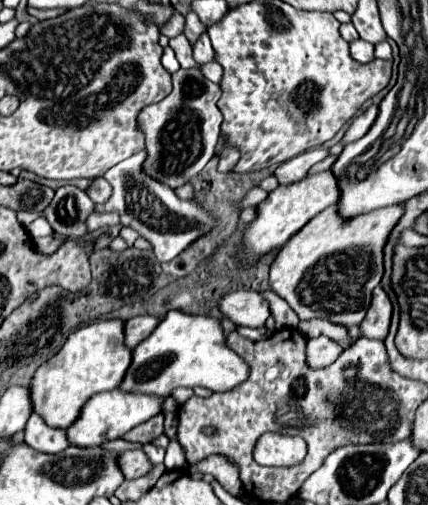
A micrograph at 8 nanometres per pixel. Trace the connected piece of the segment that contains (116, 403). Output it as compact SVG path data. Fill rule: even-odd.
M120 389L98 393L86 401L76 423L66 429L66 437L70 437L70 445L80 445L80 447L102 445L104 441L118 439L124 433L128 433L132 427L136 427L136 425L148 421L150 417L158 415L162 411L160 405L162 405L162 397L154 397L154 395L124 393Z

